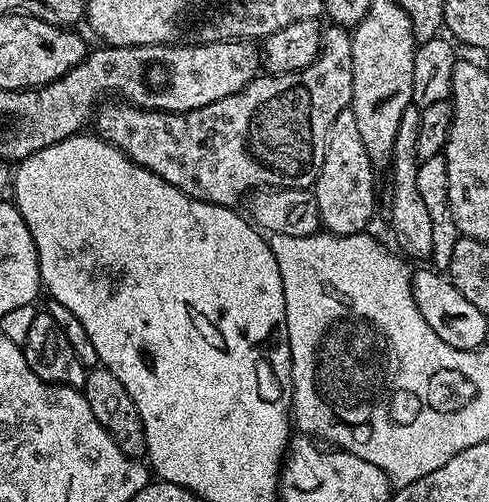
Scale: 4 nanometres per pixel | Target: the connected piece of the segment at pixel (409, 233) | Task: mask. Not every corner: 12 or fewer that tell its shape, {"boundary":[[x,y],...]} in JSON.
{"boundary":[[421,110],[403,111],[387,173],[389,221],[406,258],[433,252],[417,187]]}

